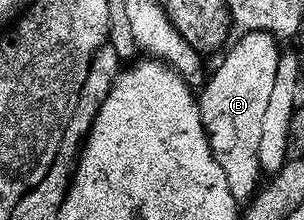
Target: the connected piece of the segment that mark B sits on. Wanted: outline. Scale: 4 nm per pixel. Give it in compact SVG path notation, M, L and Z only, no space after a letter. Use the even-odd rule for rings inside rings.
M247 33L241 38L236 46L235 44L231 46L232 54L221 63L220 70L213 77L211 74L210 80L203 86L204 97L202 93L199 102L200 114L204 117L204 128L207 129L212 142L212 152L216 162L226 171L230 191L237 203L248 203L256 196L262 181L258 149L262 143L266 111L269 110L270 99L274 94L274 83L278 78L282 51L281 42L271 33Z

